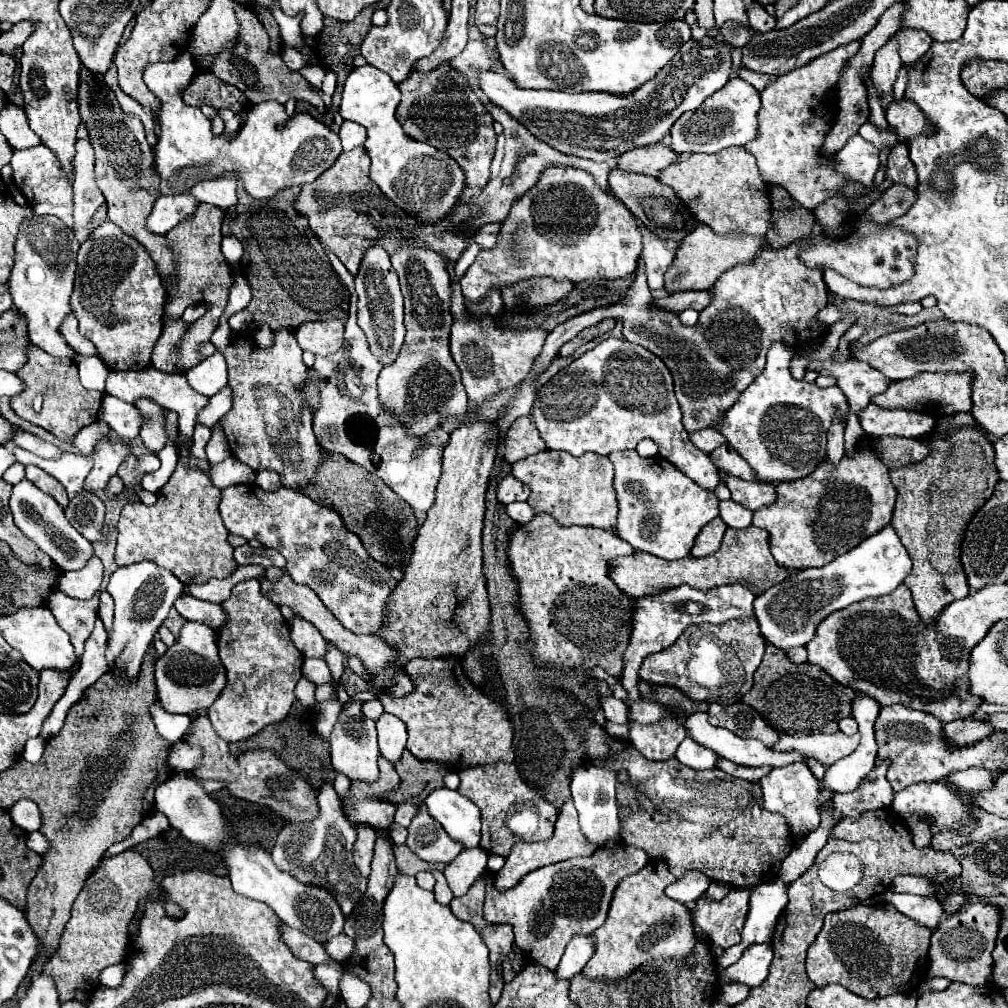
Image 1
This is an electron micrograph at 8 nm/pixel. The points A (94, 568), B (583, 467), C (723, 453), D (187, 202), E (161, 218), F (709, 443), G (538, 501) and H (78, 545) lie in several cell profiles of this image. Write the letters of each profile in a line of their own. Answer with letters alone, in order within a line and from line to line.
A
B G
C
D E
F
H

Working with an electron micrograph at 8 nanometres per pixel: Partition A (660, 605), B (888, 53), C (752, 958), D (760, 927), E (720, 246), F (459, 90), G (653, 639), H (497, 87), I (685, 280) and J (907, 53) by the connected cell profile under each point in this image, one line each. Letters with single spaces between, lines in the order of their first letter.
A G
B
C
D
E I
F
H
J

